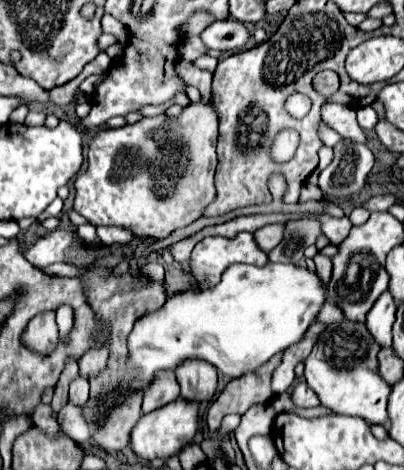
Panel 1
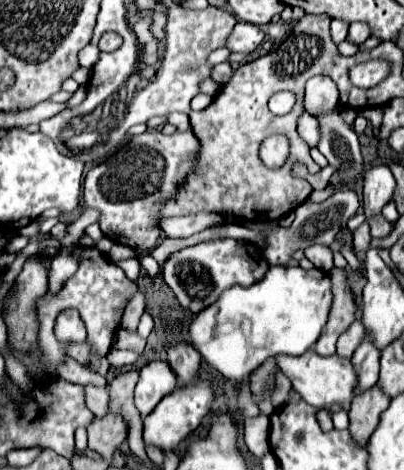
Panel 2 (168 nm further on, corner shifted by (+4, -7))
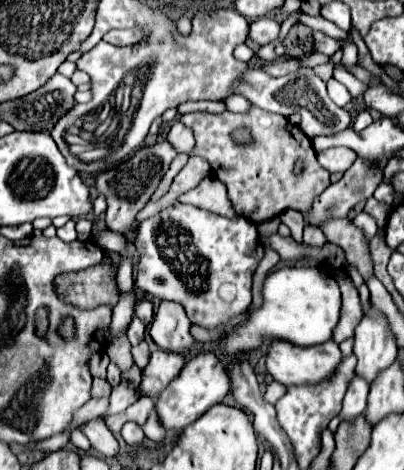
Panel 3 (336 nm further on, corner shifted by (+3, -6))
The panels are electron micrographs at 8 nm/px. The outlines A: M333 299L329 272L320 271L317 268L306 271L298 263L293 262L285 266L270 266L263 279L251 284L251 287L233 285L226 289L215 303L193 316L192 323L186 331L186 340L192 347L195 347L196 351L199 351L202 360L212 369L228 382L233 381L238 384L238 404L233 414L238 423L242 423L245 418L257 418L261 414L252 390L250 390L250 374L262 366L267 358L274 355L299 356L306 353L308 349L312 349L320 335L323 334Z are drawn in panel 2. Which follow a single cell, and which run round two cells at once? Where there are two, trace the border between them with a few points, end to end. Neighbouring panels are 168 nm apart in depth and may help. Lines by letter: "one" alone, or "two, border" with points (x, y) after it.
A: one

